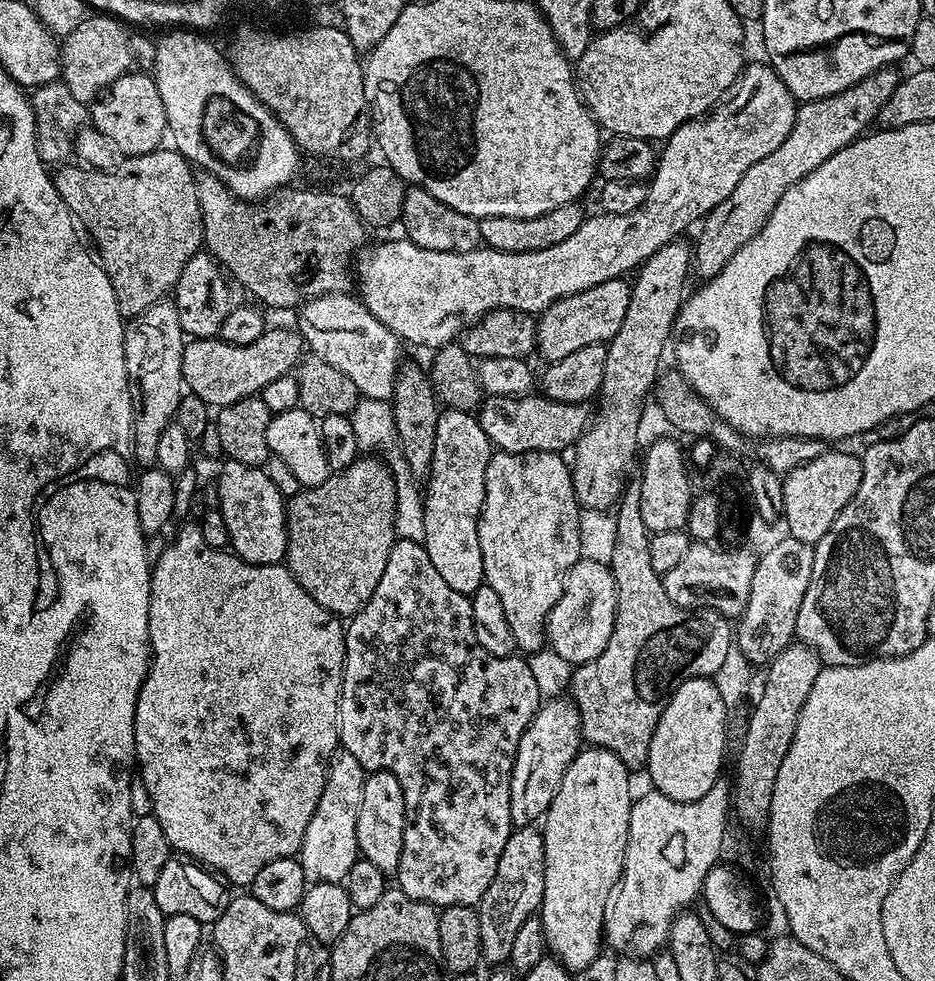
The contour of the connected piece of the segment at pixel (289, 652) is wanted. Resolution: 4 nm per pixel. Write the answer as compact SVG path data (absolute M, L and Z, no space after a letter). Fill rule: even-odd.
M181 523L176 537L172 536L168 541L162 558L158 559L156 565L151 567L152 585L150 586L150 614L148 615L148 633L152 643L152 659L148 666L148 673L142 682L142 690L138 694L138 702L134 710L134 742L136 743L136 764L138 765L138 779L145 784L149 791L150 801L153 803L152 815L158 818L162 830L166 833L166 842L177 853L190 856L193 860L207 866L211 871L219 874L229 885L244 884L250 886L254 882L254 874L266 866L266 862L274 862L278 858L296 856L302 846L302 838L306 834L306 826L310 826L310 818L314 818L314 810L318 806L318 798L322 798L324 789L324 777L328 774L328 759L333 750L340 742L340 687L344 677L344 629L341 617L327 612L290 574L290 570L283 563L279 564L251 564L231 551L222 548L211 548L206 546L206 538L202 538L202 530L199 523Z

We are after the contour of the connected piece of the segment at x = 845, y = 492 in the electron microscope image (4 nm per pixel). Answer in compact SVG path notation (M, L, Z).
M825 450L818 458L790 470L783 477L782 486L782 506L784 507L782 523L784 522L788 527L786 529L787 535L792 536L798 542L816 545L826 534L826 530L830 530L834 518L838 518L838 514L842 514L842 510L848 505L850 498L854 498L854 494L858 494L858 486L861 482L862 460L857 453L855 456L852 452Z

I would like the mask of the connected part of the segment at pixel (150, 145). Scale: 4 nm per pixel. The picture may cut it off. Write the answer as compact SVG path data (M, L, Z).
M130 70L105 88L90 105L91 127L100 131L118 146L124 158L150 154L165 143L168 123L158 94L155 75L144 70Z

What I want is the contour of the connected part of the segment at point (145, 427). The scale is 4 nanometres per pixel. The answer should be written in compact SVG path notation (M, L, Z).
M171 299L159 300L150 306L142 315L131 317L124 325L124 357L128 371L128 386L132 390L132 455L140 466L156 464L158 454L158 437L162 430L173 423L182 393L185 391L182 378L182 350L186 337L182 330L182 322L178 322L178 310Z

